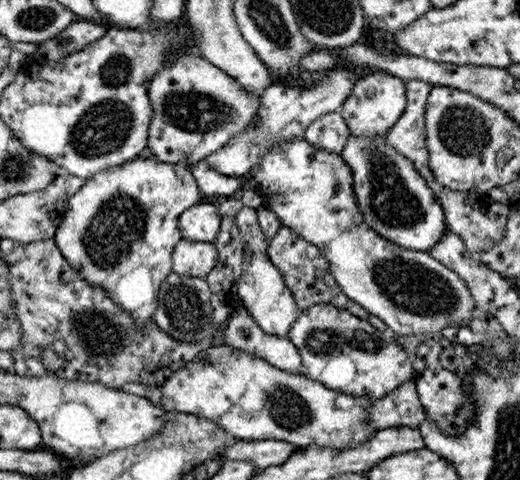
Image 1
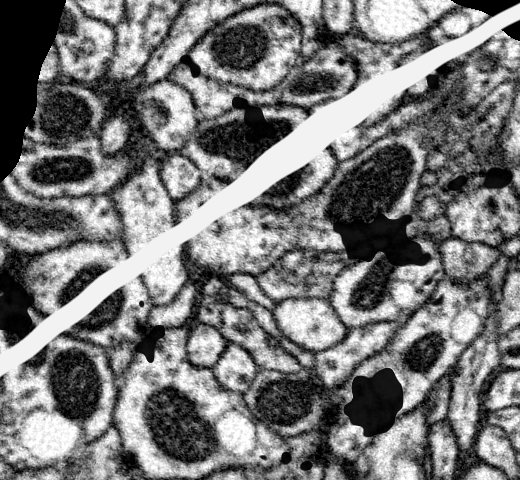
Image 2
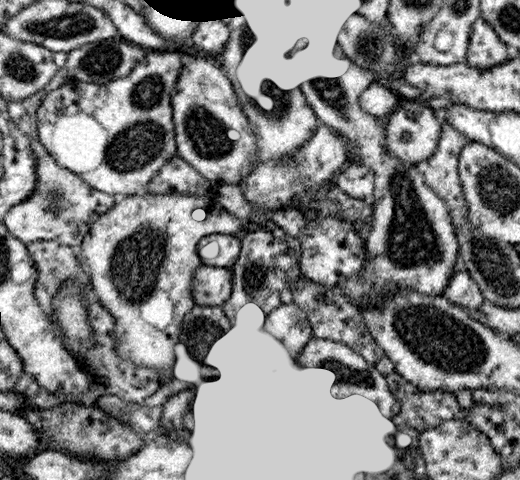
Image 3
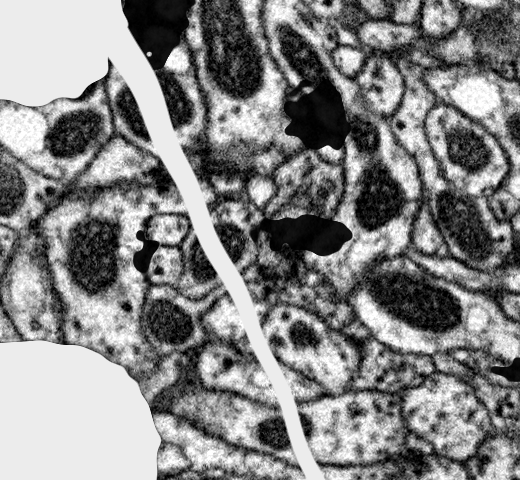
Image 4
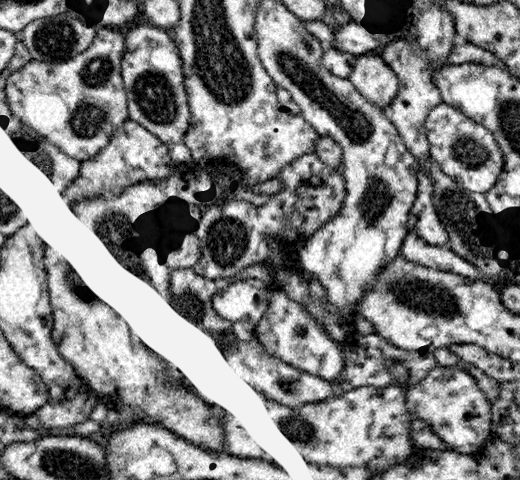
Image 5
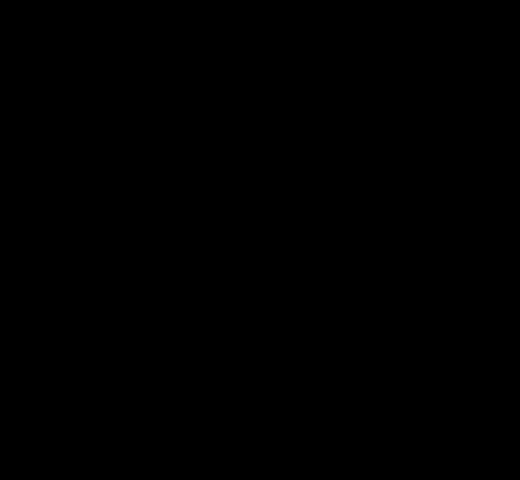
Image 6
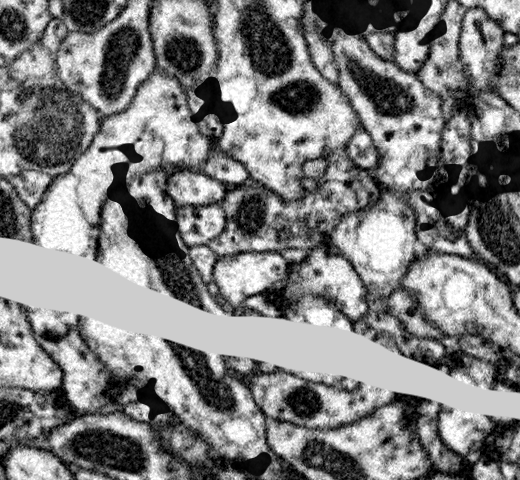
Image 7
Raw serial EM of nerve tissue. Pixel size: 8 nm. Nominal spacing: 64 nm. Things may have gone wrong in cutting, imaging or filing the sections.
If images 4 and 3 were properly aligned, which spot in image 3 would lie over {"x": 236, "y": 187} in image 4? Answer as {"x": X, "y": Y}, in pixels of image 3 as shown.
{"x": 268, "y": 219}

